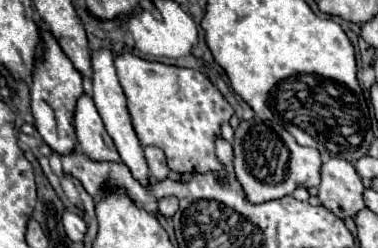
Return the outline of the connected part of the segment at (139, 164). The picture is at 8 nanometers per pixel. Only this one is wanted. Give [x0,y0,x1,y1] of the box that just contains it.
[91,49,151,187]

